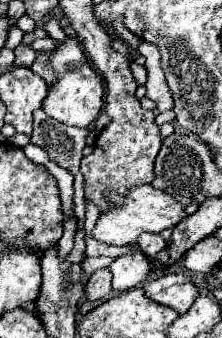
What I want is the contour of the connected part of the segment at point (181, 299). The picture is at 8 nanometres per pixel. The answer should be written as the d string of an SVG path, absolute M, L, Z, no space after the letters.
M163 274L143 286L145 296L163 304L175 308L179 314L185 314L195 298L199 296L197 286L193 286L191 278L187 274Z

